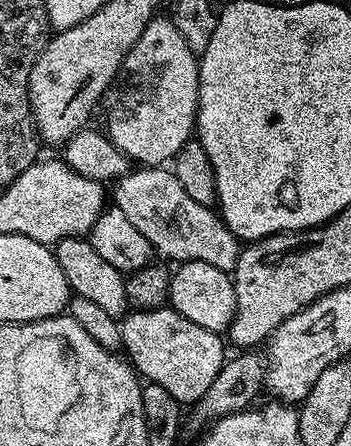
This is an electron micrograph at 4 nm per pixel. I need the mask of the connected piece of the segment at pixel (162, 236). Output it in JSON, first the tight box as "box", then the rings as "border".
{"box":[112,167,240,271],"border":[[[138,167],[119,178],[114,186],[116,187],[114,197],[112,193],[112,201],[115,208],[124,212],[128,221],[148,239],[150,245],[159,254],[163,253],[164,256],[171,257],[174,263],[203,261],[212,263],[212,267],[220,267],[227,271],[233,271],[236,267],[240,252],[238,238],[230,232],[227,225],[222,224],[213,208],[196,203],[196,199],[192,199],[192,195],[188,195],[188,191],[184,191],[184,187],[180,187],[180,181],[174,177],[169,168]]]}

